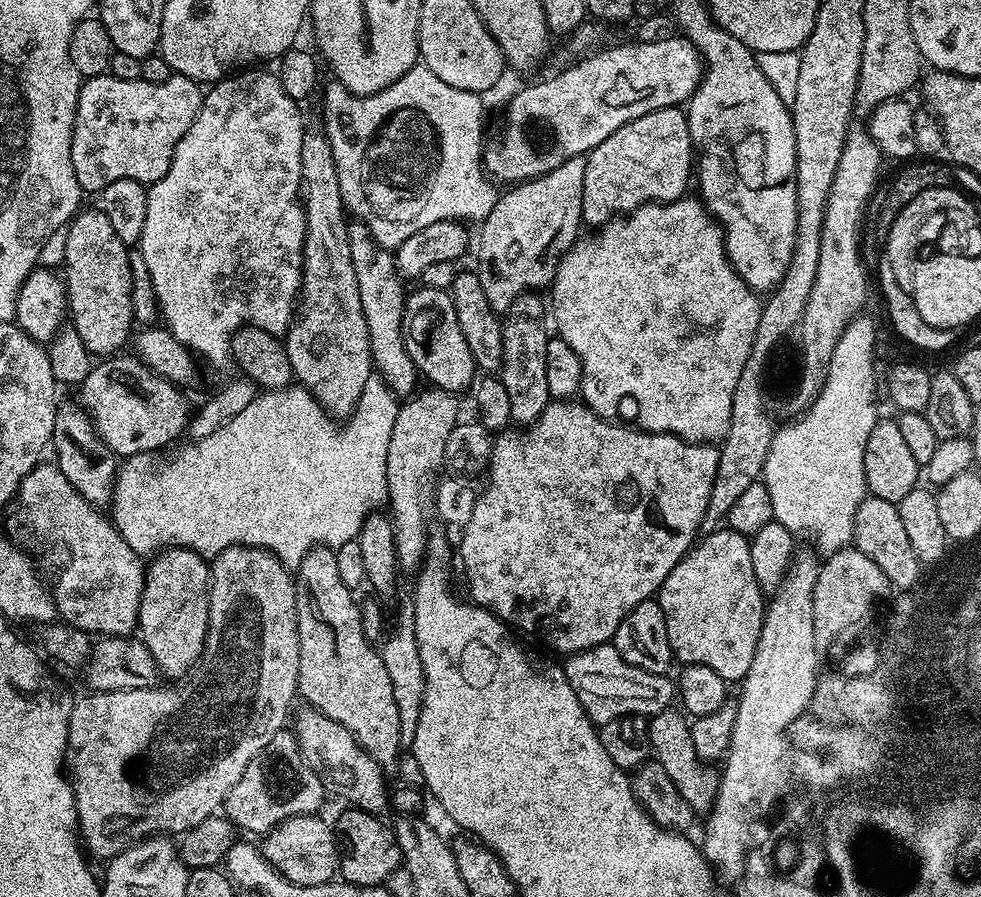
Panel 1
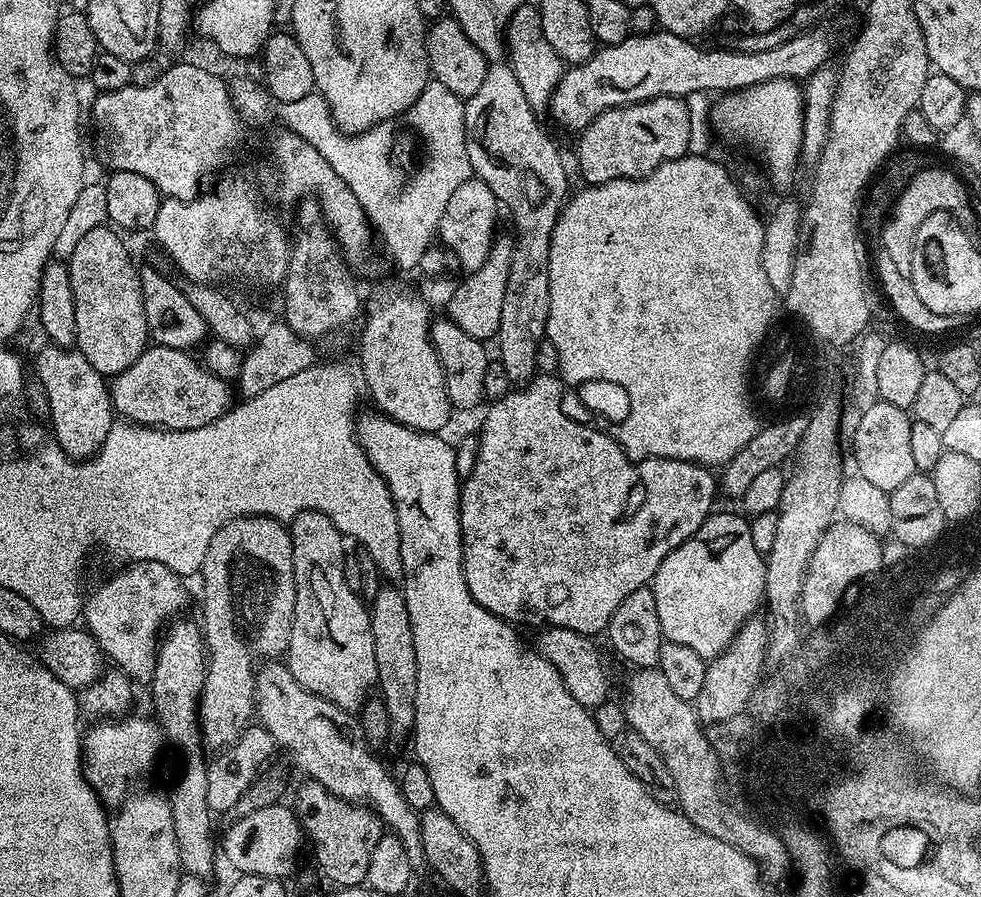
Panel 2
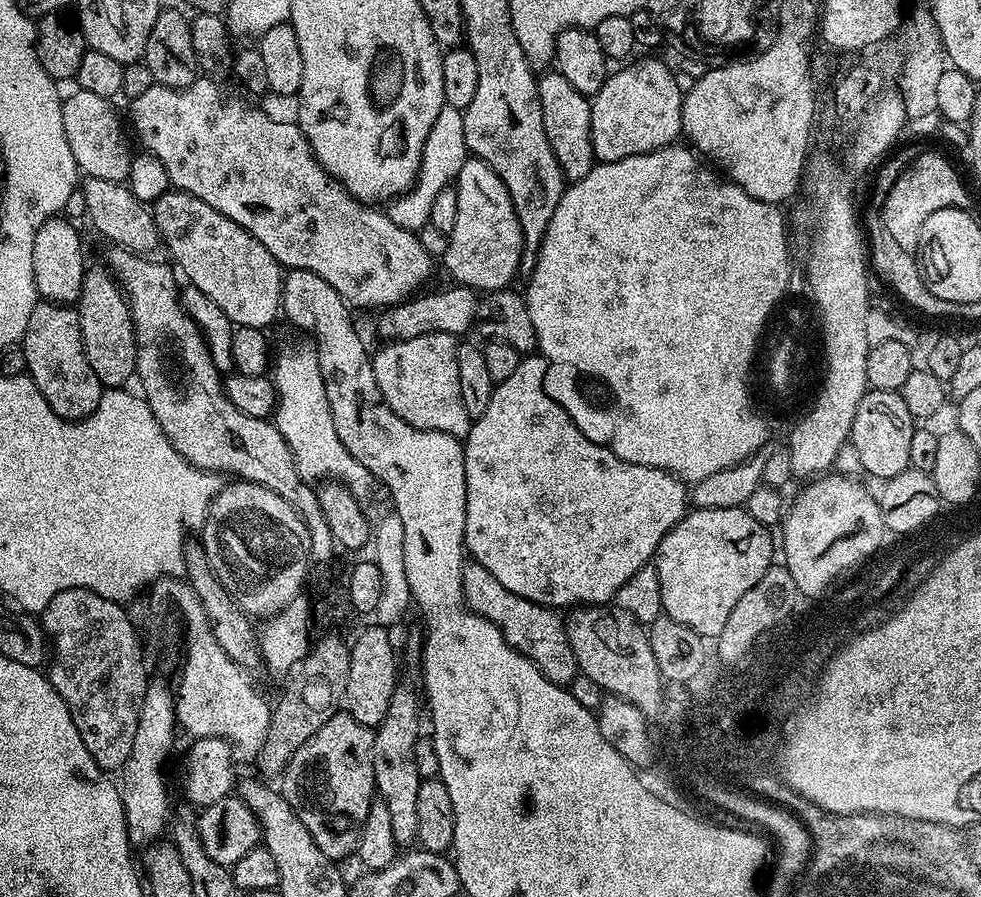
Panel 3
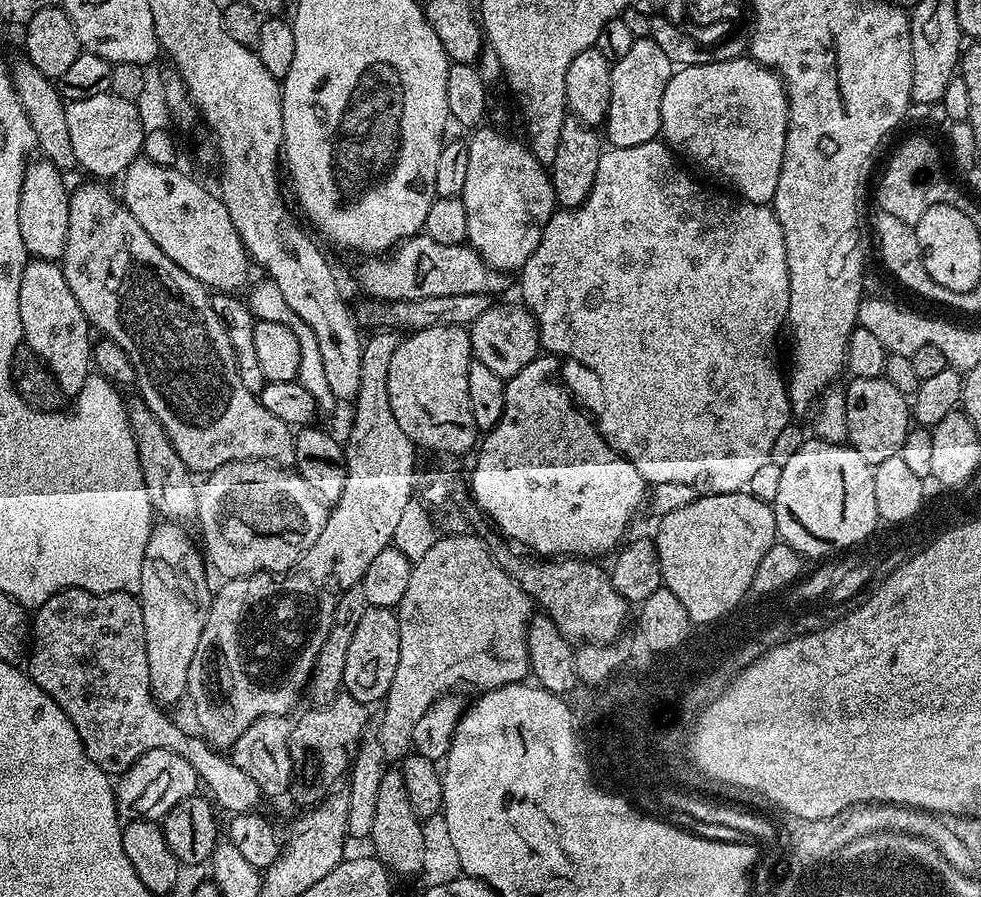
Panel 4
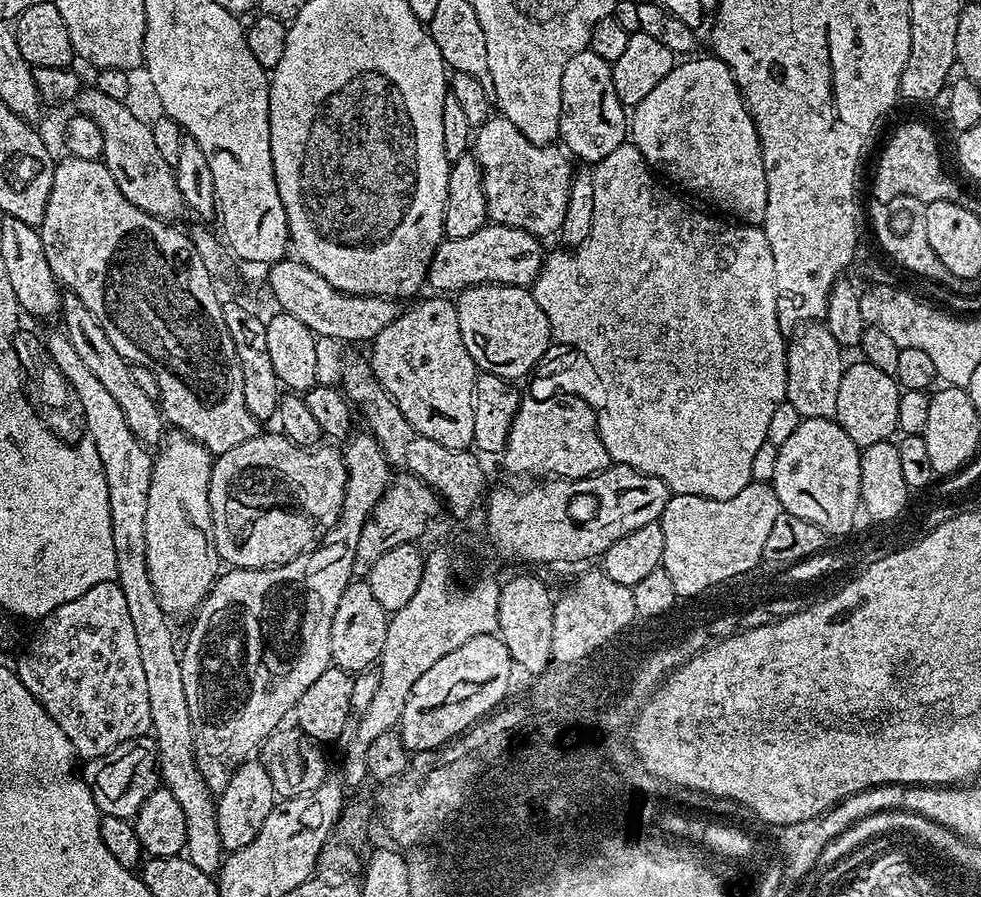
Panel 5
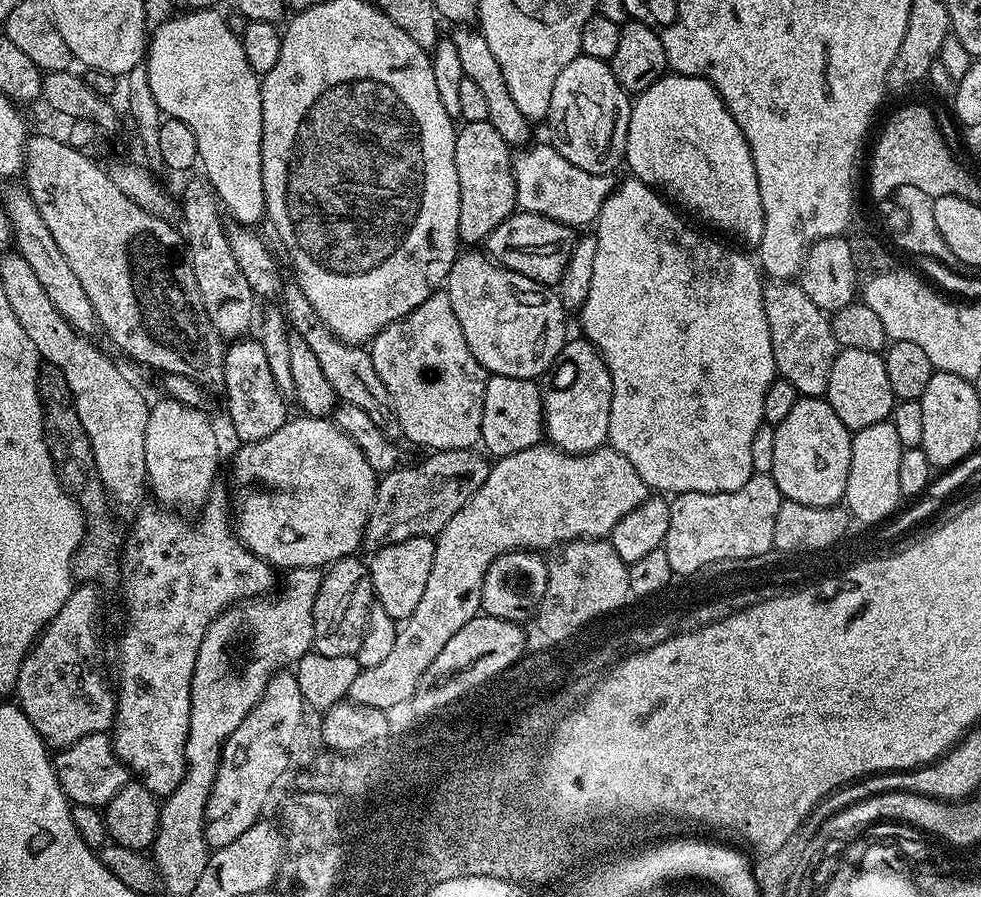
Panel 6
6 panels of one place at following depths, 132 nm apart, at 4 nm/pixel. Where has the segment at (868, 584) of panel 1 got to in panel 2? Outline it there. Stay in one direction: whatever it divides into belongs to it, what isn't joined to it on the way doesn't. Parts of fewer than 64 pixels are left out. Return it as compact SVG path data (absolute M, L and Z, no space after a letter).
M836 522L828 529L810 558L810 566L806 570L800 595L799 615L809 629L821 624L824 616L828 616L832 608L836 608L836 600L840 600L840 592L844 592L844 584L848 584L852 576L860 576L864 572L876 574L881 571L880 563L884 560L884 548L880 542L882 540L879 535L860 525Z

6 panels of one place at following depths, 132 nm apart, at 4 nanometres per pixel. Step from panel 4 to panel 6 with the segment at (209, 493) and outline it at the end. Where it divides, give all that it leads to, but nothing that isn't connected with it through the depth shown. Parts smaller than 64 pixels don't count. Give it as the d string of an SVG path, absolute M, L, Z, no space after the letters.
M307 414L297 415L290 418L282 426L282 430L277 430L275 434L270 434L270 438L262 438L262 442L250 442L240 444L237 447L236 457L232 460L232 492L230 488L230 504L234 509L234 528L240 540L254 553L259 560L265 560L272 565L273 569L291 570L294 568L318 568L331 566L337 560L344 560L348 556L356 556L364 543L364 527L370 518L378 481L378 473L366 462L366 456L362 450L331 419L323 416L310 416Z

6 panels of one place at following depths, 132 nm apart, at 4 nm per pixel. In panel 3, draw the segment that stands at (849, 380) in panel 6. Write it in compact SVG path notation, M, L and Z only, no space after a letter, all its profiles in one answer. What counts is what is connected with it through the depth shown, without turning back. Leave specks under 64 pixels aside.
M877 388L865 392L862 402L858 402L858 414L854 414L850 437L851 446L858 450L864 472L868 476L877 476L877 481L883 482L908 471L913 427L914 418L910 410L906 410L906 402L899 392L887 392Z

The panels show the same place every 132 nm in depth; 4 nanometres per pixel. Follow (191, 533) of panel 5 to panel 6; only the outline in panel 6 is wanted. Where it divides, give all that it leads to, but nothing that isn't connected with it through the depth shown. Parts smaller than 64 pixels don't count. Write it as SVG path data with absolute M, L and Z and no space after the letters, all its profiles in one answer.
M161 399L149 407L146 422L148 488L151 495L153 492L161 500L157 501L169 509L203 509L217 483L216 471L220 468L220 440L216 437L216 428L199 407Z

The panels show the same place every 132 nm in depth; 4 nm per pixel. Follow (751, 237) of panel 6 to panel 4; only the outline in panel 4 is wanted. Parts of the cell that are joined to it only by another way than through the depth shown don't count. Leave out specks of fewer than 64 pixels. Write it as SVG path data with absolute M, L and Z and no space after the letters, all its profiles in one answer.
M747 55L726 62L712 60L708 64L677 67L670 82L666 82L660 110L660 136L673 153L684 155L694 167L701 168L718 183L733 188L728 190L739 199L750 204L771 205L778 190L778 174L782 174L788 133L788 94L784 90L784 81L771 68Z

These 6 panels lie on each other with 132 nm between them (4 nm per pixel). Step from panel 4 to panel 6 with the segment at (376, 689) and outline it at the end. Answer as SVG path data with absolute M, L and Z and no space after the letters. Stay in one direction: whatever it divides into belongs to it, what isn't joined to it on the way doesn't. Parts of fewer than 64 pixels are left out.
M356 556L337 560L323 573L314 604L314 651L326 654L326 658L355 656L358 646L362 646L373 603L372 576L368 572L368 564Z

